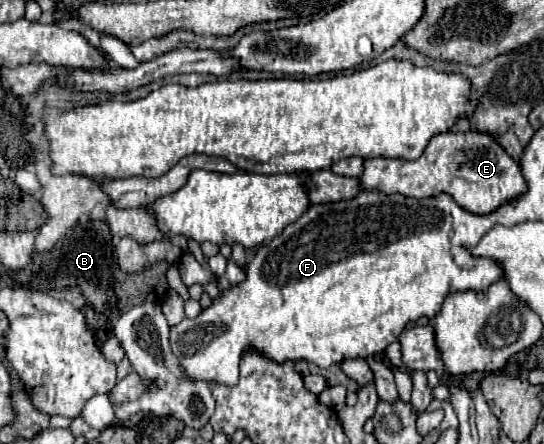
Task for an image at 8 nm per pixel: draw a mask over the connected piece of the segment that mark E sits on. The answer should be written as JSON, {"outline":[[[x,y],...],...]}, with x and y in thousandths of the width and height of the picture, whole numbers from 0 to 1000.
{"outline":[[[855,295],[855,300],[811,300],[800,304],[781,345],[759,363],[737,358],[671,358],[671,385],[660,399],[664,426],[697,426],[711,439],[737,435],[744,444],[796,444],[811,430],[825,435],[851,471],[866,480],[903,480],[936,448],[965,435],[969,412],[958,394],[954,367],[943,363],[914,313],[899,300]]]}

